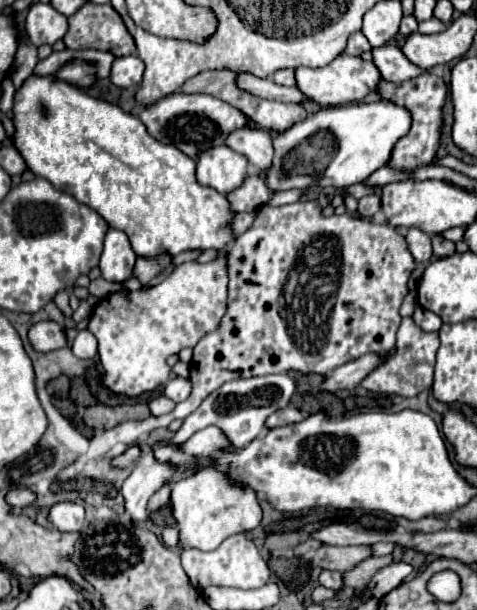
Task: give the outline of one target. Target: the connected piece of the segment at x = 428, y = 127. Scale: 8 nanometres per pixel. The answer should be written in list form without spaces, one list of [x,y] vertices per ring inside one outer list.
[[[424,73],[412,81],[394,85],[388,81],[382,81],[378,85],[378,91],[382,95],[382,99],[392,101],[396,105],[406,107],[412,113],[412,129],[408,131],[408,135],[404,135],[394,151],[392,151],[392,159],[390,159],[390,167],[392,169],[400,169],[400,171],[412,171],[424,165],[430,165],[436,157],[436,149],[438,149],[438,137],[440,137],[440,121],[442,121],[442,105],[446,99],[446,85],[444,81],[434,75],[434,73]]]

